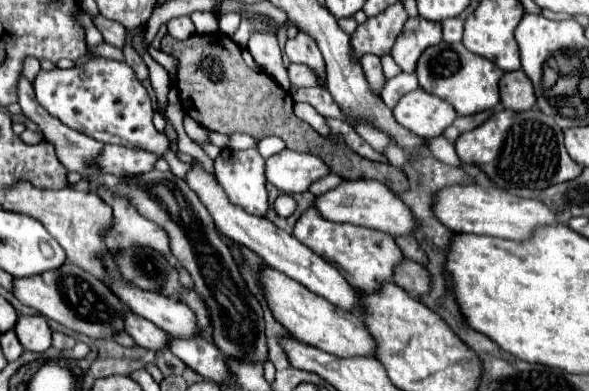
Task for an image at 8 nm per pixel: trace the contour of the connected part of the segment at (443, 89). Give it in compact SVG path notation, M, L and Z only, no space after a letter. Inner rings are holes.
M437 43L433 47L427 47L417 63L415 71L419 79L419 87L425 89L431 95L437 95L445 101L449 101L457 115L475 115L485 109L495 109L499 105L499 79L503 71L495 67L485 57L479 57L465 49L463 43Z

